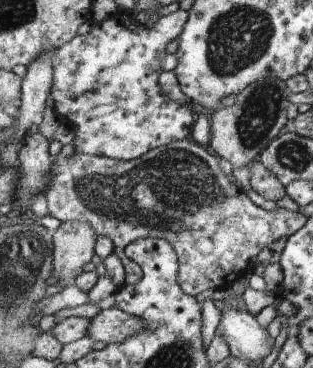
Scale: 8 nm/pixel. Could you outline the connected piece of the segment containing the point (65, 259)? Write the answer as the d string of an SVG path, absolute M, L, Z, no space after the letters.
M69 221L54 234L54 277L59 277L63 287L75 284L75 279L85 271L85 265L95 257L97 231L87 221Z

